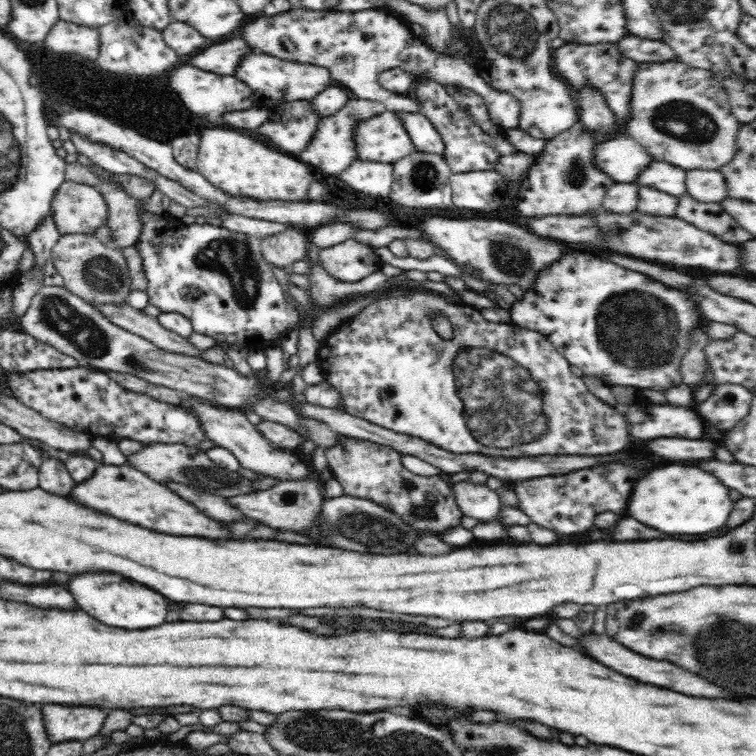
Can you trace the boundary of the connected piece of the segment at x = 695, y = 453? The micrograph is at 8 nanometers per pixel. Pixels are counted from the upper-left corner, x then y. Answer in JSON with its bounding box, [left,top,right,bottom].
[648,438,716,460]

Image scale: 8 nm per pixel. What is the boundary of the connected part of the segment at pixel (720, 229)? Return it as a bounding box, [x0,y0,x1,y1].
[676,192,750,244]

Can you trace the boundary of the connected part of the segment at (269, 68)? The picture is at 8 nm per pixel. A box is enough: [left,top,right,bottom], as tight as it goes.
[236,54,336,106]

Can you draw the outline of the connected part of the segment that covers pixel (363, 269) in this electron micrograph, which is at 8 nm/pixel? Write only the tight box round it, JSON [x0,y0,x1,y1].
[318,239,383,282]

